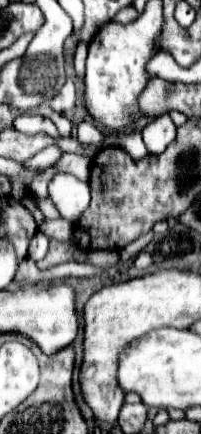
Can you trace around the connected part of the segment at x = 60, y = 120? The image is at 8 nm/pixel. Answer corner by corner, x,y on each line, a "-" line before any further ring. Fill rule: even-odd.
47,111
47,115
49,115
49,117
53,119
53,123
57,125
59,135
61,135
61,137
69,137
69,133
71,133
71,123
69,123
69,119
67,119
65,115
55,113
55,111

